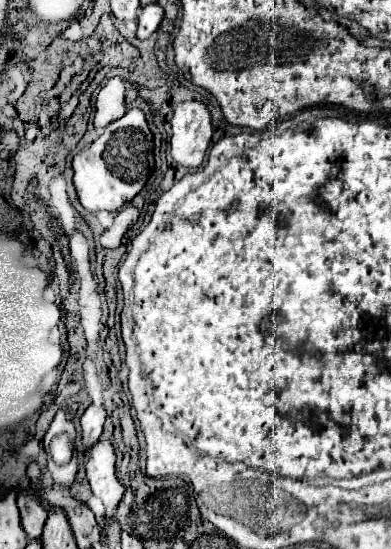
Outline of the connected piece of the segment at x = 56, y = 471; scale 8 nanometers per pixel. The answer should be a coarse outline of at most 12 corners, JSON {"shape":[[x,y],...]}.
{"shape":[[48,460],[50,476],[60,486],[76,480],[78,462],[54,464]]}

